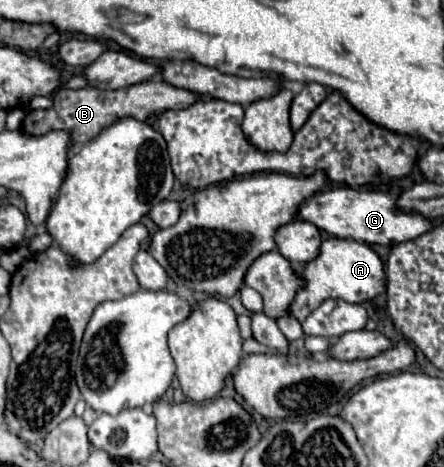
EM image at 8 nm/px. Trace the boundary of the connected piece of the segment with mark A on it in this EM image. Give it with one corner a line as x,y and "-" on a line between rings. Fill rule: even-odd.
327,238
321,244
321,254
313,262
309,262
299,274
305,280
305,288
299,290
295,302
291,304
291,310
289,310
299,322
303,322
315,308
319,308
319,304
323,300
329,300
329,298
341,298
345,302
361,304
361,302
375,300
377,296
385,294
383,260
365,242

